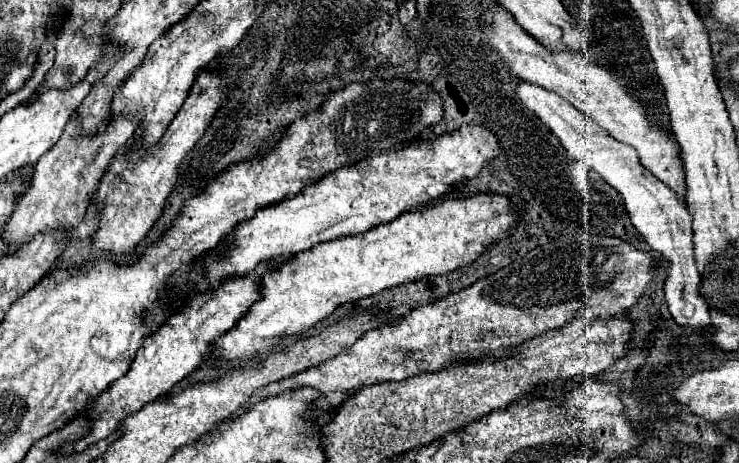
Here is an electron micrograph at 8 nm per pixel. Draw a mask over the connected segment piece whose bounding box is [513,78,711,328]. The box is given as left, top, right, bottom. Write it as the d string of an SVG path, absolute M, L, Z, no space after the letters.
M513 78L513 82L521 102L561 140L569 156L575 158L575 164L584 168L585 162L623 196L625 208L629 212L633 226L643 234L645 242L653 250L657 250L665 260L665 270L667 270L665 298L677 324L693 326L693 328L709 326L711 324L709 308L697 292L699 270L693 256L693 242L691 242L693 232L691 232L691 216L687 212L687 206L677 198L677 194L669 186L665 186L661 180L649 174L645 166L641 166L637 152L631 146L617 142L605 128L597 126L591 118L581 114L581 110L565 102L559 94L553 94L543 86L537 86L519 78Z

